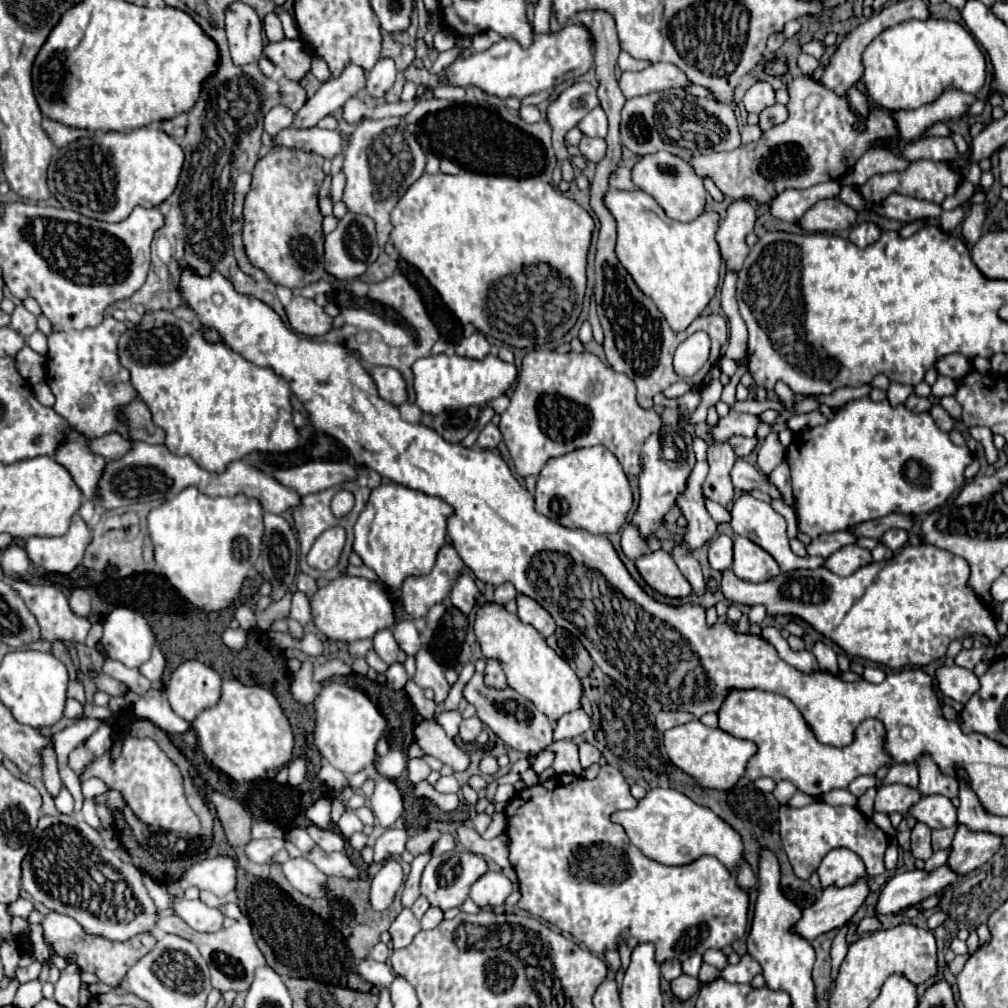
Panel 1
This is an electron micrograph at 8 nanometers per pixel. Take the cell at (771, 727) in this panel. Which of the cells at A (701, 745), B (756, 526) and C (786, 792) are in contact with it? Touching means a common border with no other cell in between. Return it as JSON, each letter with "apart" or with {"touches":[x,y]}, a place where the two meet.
{"A":{"touches":[742,738]},"B":"apart","C":{"touches":[790,781]}}

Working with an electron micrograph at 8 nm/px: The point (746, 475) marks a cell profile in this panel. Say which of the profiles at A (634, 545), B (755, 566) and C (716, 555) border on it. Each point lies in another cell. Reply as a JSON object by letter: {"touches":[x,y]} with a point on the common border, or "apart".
{"A":"apart","B":"apart","C":"apart"}

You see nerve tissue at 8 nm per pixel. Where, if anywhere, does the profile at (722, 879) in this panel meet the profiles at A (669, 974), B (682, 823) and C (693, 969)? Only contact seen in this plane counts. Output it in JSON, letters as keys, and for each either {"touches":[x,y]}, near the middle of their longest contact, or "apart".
{"A":{"touches":[671,960]},"B":{"touches":[657,860]},"C":{"touches":[692,956]}}

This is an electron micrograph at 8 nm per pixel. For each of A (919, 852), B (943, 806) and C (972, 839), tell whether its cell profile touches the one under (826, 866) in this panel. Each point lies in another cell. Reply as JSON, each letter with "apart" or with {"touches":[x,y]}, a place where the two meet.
{"A":"apart","B":"apart","C":"apart"}

